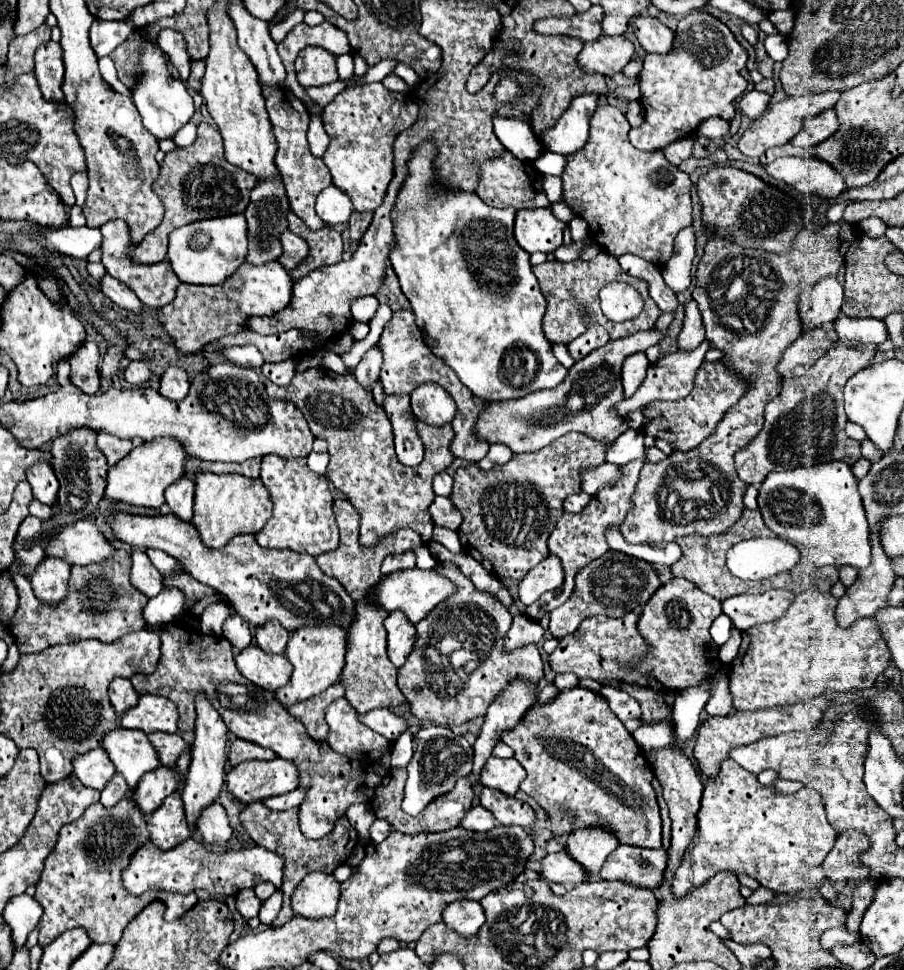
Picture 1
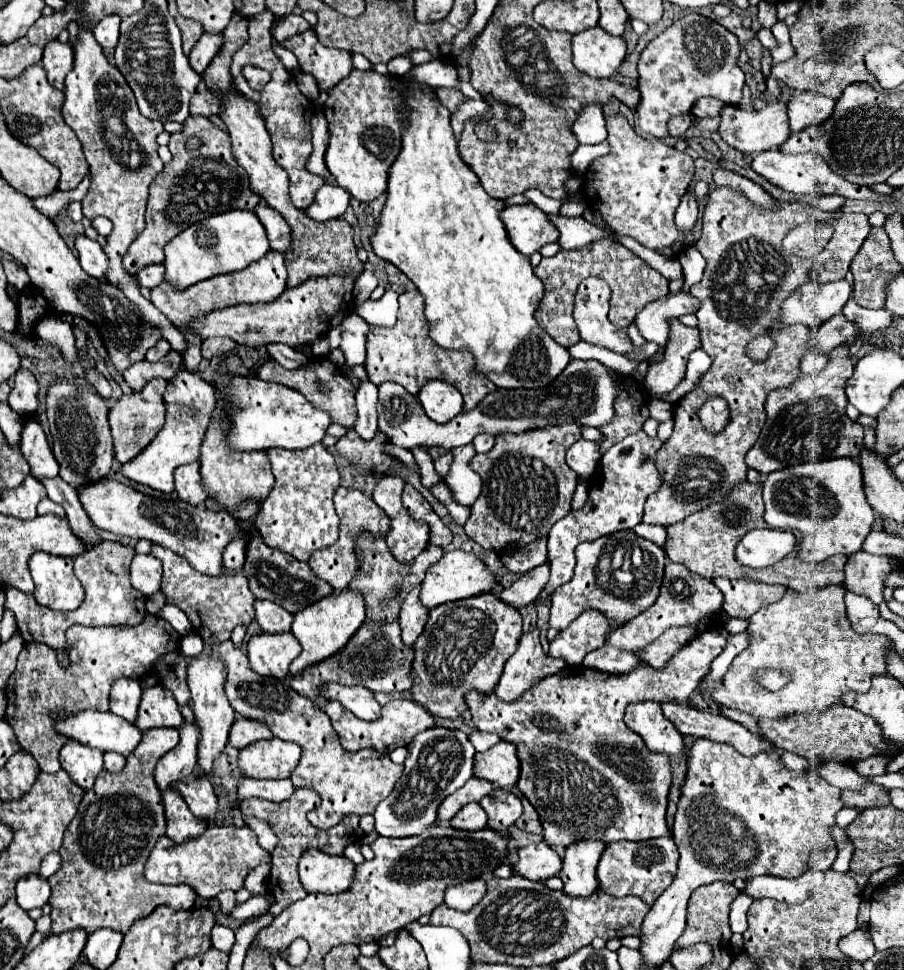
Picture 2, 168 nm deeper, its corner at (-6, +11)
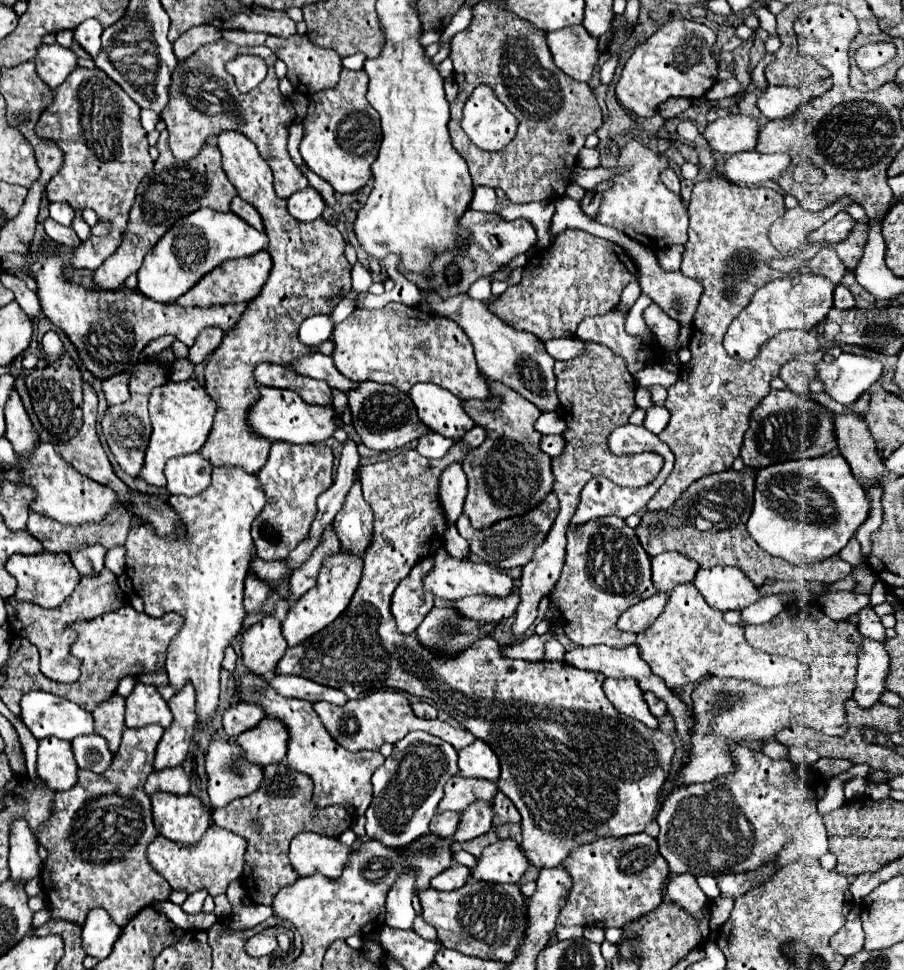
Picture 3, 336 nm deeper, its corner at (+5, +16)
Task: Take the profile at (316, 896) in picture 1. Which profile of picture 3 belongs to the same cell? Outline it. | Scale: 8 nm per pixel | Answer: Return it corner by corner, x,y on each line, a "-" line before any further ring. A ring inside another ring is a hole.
301,832
291,840
289,860
299,876
311,876
319,872
327,878
337,878
341,876
349,852
351,848
341,844
337,838

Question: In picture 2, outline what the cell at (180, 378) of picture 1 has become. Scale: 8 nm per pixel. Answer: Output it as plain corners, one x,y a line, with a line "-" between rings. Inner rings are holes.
184,367
176,377
168,381
168,389
164,393
164,403
166,403
166,423
158,431
158,435
148,443
144,453
140,457
134,457
132,461
124,463
120,467
122,475
142,483
146,487
158,489
162,493
172,493
174,491
174,469
186,463
194,463
200,457
200,443
204,439
204,433
210,425
210,413
216,405
214,389
210,383
200,379
196,373
188,373

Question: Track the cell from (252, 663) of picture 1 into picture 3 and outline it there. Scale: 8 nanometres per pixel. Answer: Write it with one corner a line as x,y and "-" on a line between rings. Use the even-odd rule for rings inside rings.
267,616
261,620
261,624
249,628
241,642
245,668
259,676
273,674
277,660
285,654
287,648
287,640
281,632
281,620
277,616

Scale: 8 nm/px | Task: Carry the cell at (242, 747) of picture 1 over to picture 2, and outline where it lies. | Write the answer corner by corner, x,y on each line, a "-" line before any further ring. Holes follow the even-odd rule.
238,719
232,729
230,729
230,745
236,749
244,749
256,741
262,739
272,739
272,731
262,725
260,721
252,721
252,719

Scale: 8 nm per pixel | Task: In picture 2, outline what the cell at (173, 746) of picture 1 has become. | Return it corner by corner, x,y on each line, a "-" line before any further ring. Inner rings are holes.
156,727
156,729
144,731
140,745
128,757
124,771
120,775
102,771
94,787
88,789
88,793
84,795
76,817
70,821
70,825
64,831
64,841
58,851
62,857
62,865
52,877
48,877
48,883
52,887
52,895
50,895
52,915
50,917
52,917
54,935
60,935
76,927
82,927
88,933
94,933
96,929
102,929
102,927
126,933
128,927
136,919
150,915
158,905
168,905
176,911
188,911
194,907
194,901
196,901
194,889
188,889
186,885
156,885
142,879
144,863
154,843
158,841
158,837
162,837
166,831
162,793
156,787
154,777
152,777
154,765
164,753
168,753
180,743
178,735
180,735
178,729
168,729
168,727

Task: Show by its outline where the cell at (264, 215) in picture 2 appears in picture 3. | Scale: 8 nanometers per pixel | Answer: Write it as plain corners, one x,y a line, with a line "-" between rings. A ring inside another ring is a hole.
239,196
233,198
233,204
231,204
231,212
237,214
239,218
243,218
247,224
251,224
255,230
265,230
263,228
263,222
261,222
261,216
259,212
245,200
241,200

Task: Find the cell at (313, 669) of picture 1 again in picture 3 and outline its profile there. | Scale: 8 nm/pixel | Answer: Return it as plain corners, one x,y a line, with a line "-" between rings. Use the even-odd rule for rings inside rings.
341,548
337,554
331,554
323,560
317,576
317,584
305,596
301,596
301,600
287,612
287,618
283,622
283,636
289,646
297,646
299,642
307,640
315,632
323,630
349,606
357,590
361,570
363,570
363,560
359,556
349,554
345,548

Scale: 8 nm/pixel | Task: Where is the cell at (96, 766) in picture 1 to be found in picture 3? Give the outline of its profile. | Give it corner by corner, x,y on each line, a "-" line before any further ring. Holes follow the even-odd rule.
43,738
37,750
37,776
55,792
69,790
77,782
77,762
71,744
57,738

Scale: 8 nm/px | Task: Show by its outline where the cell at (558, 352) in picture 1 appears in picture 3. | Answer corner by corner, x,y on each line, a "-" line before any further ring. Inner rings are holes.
659,364
639,370
633,377
637,385
645,387
657,384
657,386
663,386
663,388
671,388
673,384
679,382
679,372
669,372
669,370
661,368

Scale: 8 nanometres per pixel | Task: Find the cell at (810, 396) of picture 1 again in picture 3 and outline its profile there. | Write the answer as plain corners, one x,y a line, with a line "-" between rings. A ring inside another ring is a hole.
771,390
761,404
751,412
749,430
743,438
741,460
749,468
767,468
777,462
797,458
817,458
831,454
837,446
833,432
833,418
827,408
813,402
809,396
799,396
791,390

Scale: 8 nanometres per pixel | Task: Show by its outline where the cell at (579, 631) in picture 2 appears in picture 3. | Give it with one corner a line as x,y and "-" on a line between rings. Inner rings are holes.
549,630
547,634
543,636
529,636
517,644
507,644
507,646
501,646
501,656
505,658
521,658
521,660
529,660
529,662
539,662
543,660
543,646
545,642
555,636
553,630

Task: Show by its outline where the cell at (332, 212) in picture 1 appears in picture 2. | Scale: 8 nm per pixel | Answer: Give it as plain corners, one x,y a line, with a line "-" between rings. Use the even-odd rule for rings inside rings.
326,183
318,189
314,203
306,209
306,215
316,221
328,221
338,219
350,205
352,195
346,189
340,189
340,185

